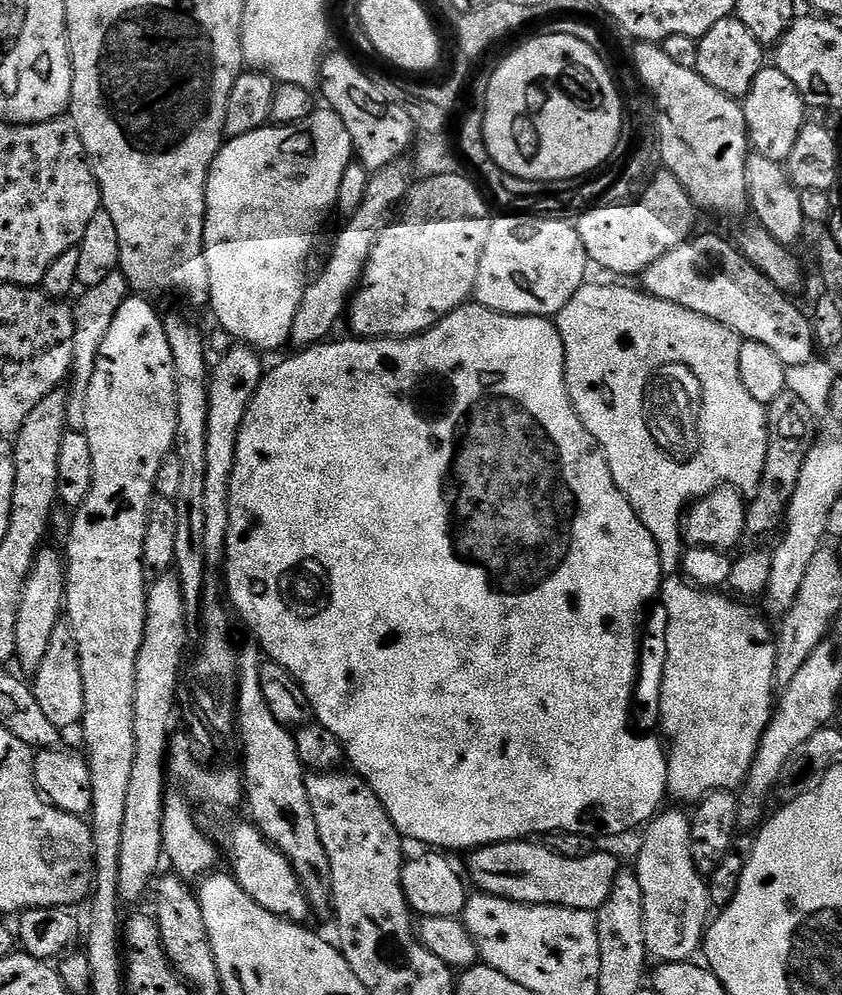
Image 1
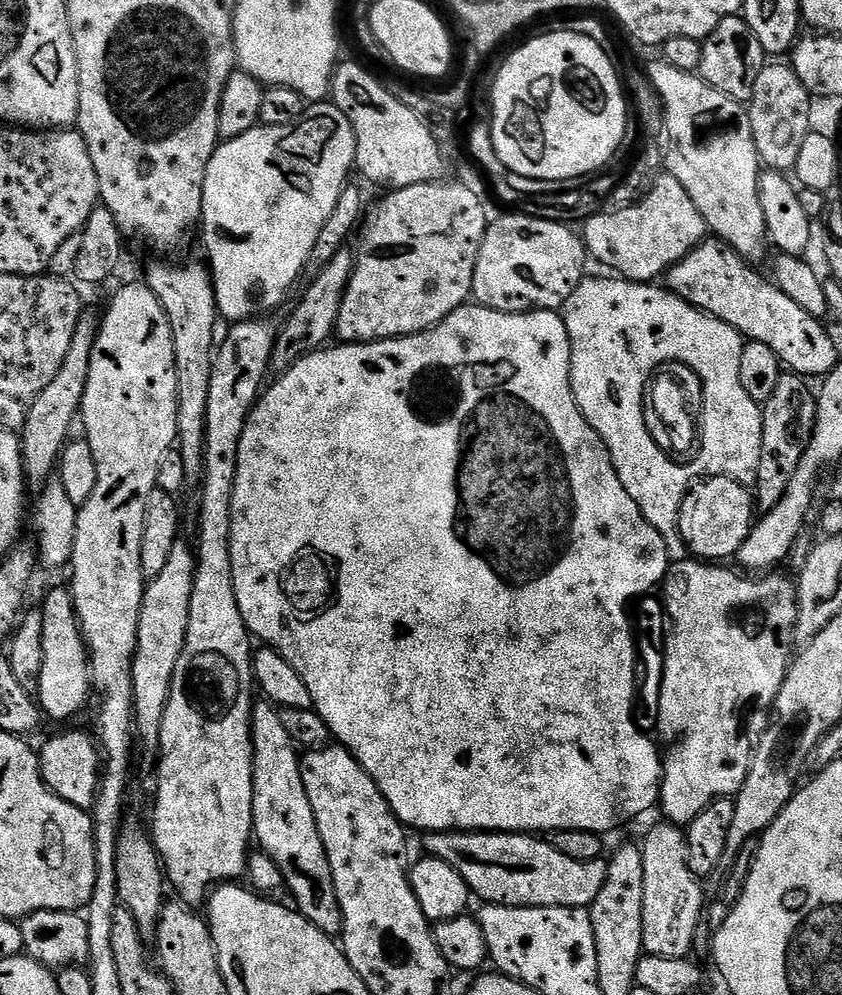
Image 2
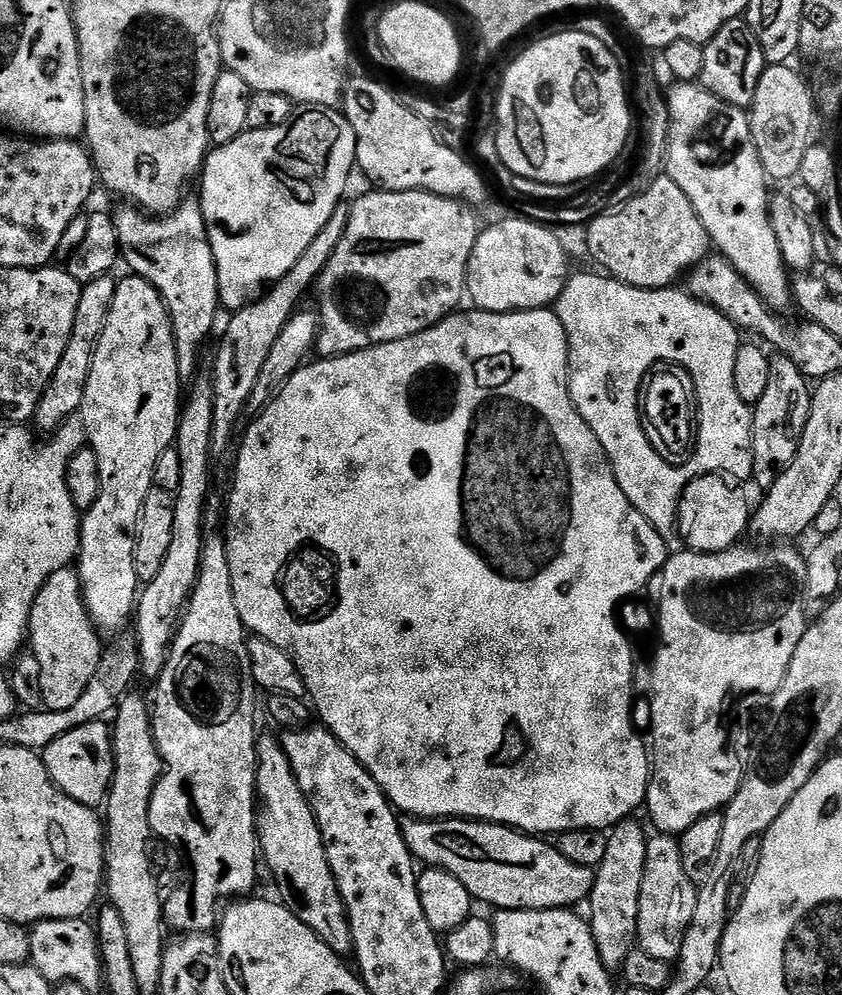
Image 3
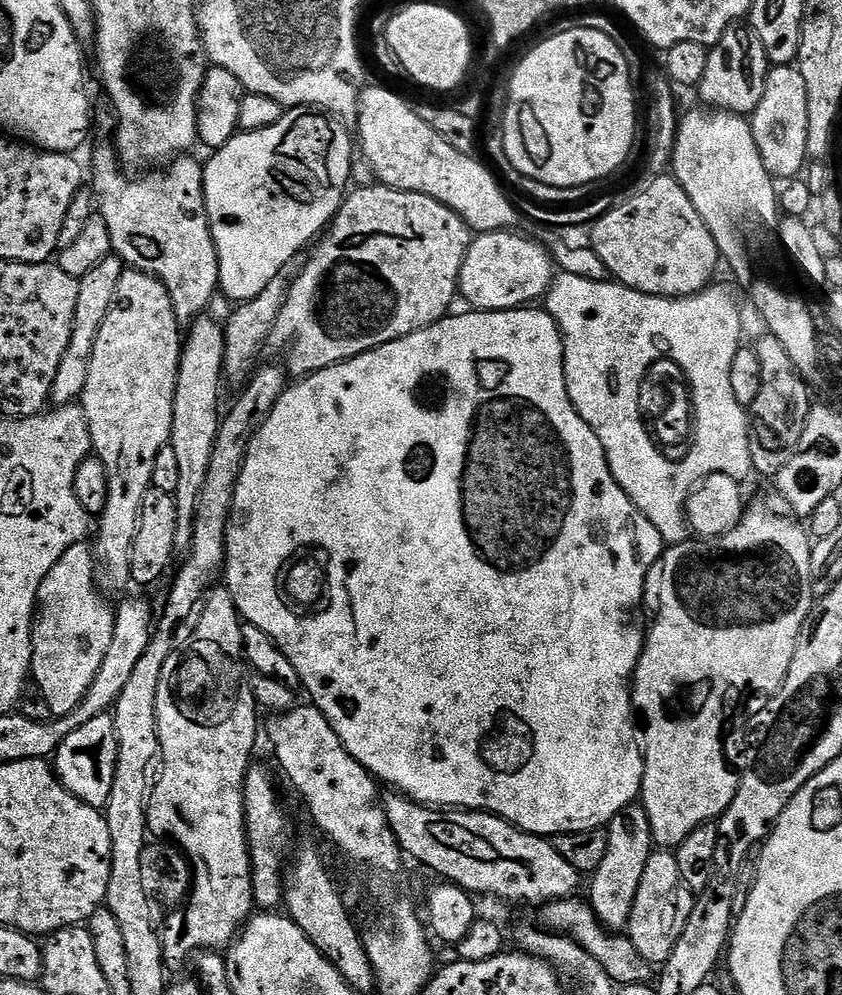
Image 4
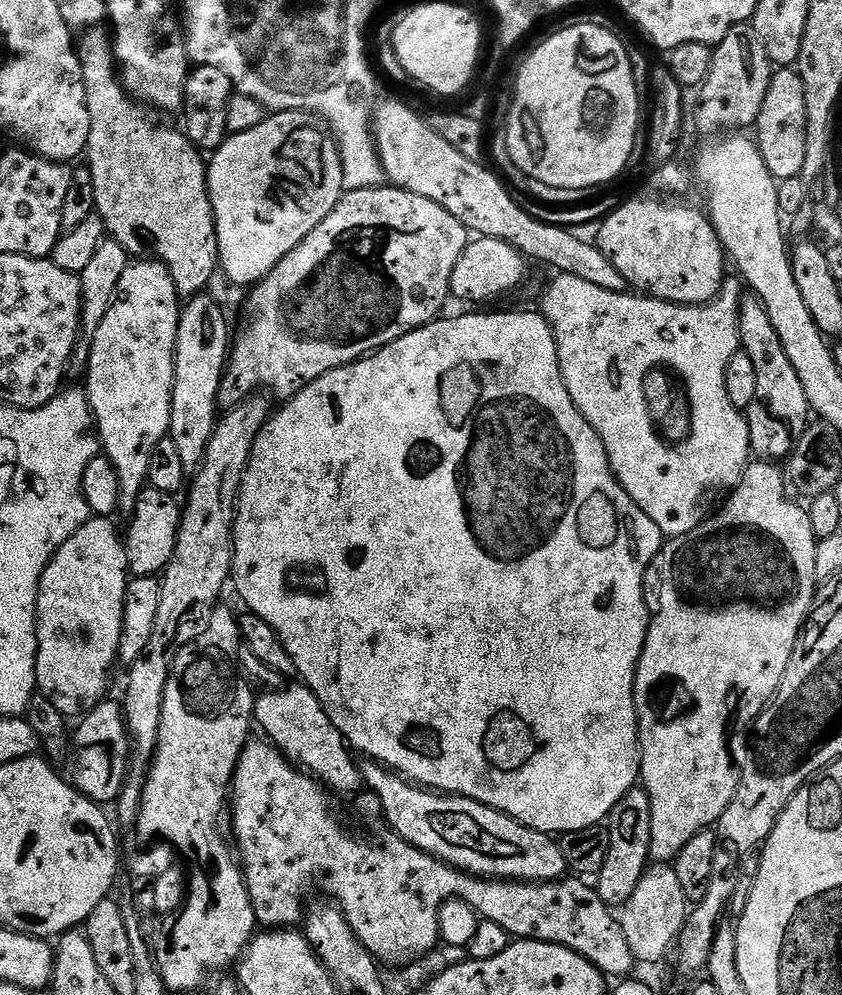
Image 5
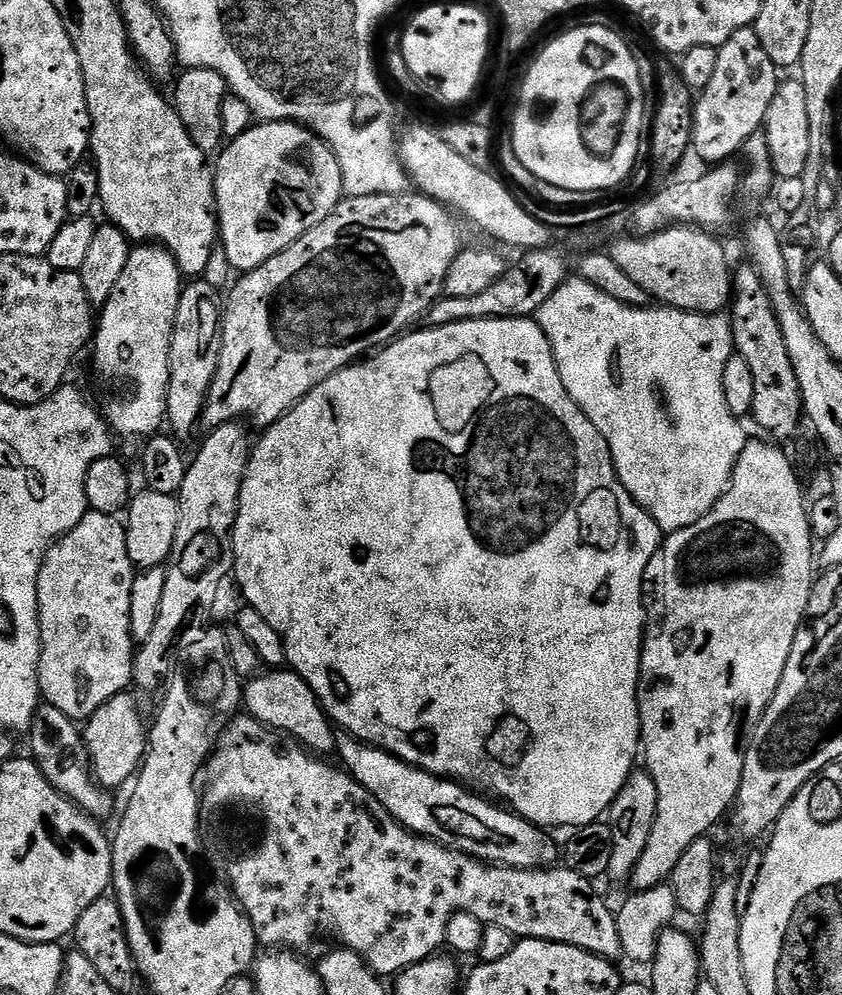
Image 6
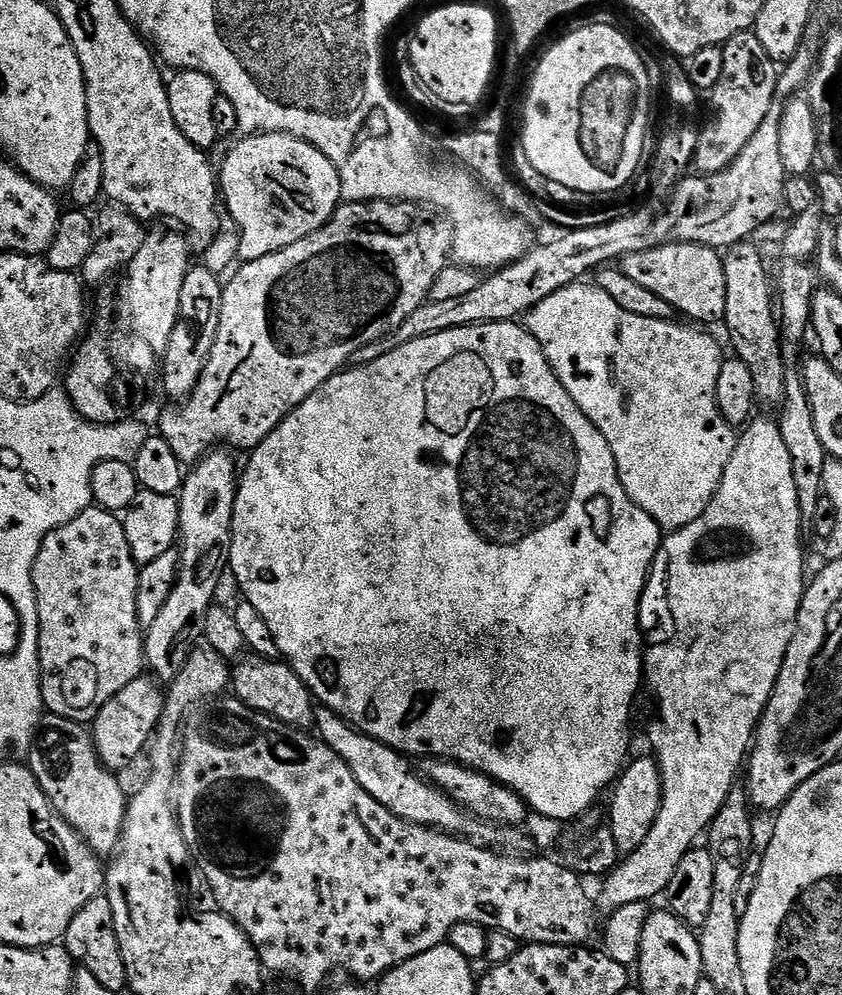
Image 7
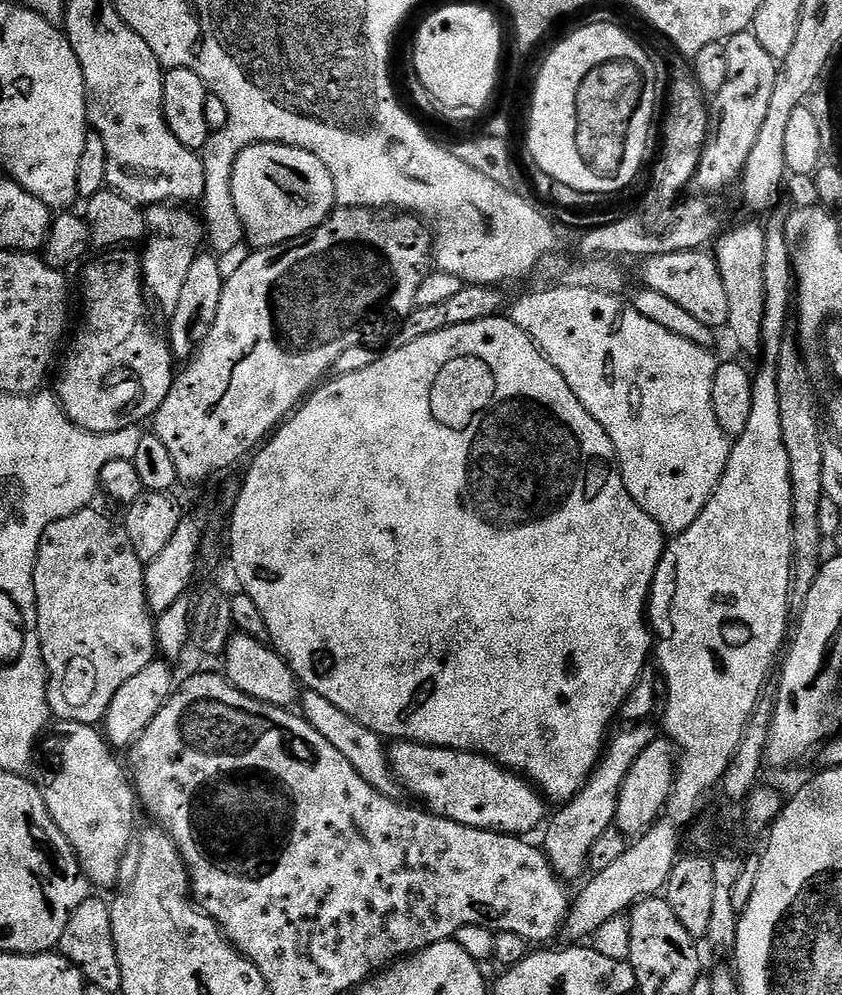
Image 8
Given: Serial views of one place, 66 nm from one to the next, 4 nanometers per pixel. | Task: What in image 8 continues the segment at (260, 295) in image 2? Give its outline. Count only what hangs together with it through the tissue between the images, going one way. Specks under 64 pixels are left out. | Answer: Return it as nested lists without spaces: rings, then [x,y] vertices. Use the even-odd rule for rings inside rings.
[[[251,144],[234,162],[232,197],[253,249],[273,248],[308,235],[338,204],[330,170],[312,152],[289,144]]]

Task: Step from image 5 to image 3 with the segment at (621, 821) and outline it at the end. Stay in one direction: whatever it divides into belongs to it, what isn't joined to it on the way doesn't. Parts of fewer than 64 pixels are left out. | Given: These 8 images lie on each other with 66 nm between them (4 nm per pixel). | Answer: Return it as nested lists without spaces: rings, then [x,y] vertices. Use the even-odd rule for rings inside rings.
[[[636,818],[623,820],[608,832],[606,858],[595,869],[594,886],[586,901],[592,937],[598,946],[600,960],[616,974],[623,969],[628,955],[637,947],[638,902],[642,902],[642,878],[646,870],[646,846],[650,839]]]

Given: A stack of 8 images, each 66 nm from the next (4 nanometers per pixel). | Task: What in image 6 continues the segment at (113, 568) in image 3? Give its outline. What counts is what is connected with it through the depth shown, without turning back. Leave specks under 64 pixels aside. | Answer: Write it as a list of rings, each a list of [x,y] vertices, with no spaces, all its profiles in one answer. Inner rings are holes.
[[[144,242],[133,247],[126,270],[122,270],[114,285],[114,294],[99,309],[98,327],[94,332],[96,368],[106,379],[117,380],[132,391],[114,397],[106,411],[108,426],[117,437],[140,442],[157,435],[165,423],[170,342],[181,287],[182,273],[174,257],[165,248]]]

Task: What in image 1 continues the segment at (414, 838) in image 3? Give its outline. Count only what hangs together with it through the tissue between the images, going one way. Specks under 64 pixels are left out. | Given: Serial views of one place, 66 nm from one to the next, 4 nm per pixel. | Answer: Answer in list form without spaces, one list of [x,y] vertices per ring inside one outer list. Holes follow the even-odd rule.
[[[531,839],[511,840],[501,844],[491,844],[482,848],[473,848],[467,853],[468,872],[472,880],[477,884],[481,893],[490,896],[501,896],[507,900],[513,900],[519,904],[549,904],[555,908],[573,908],[574,910],[586,910],[597,913],[602,902],[610,898],[610,890],[614,890],[614,878],[618,878],[622,867],[608,852],[594,850],[586,858],[566,858],[554,850],[545,848],[543,843],[533,842]]]

